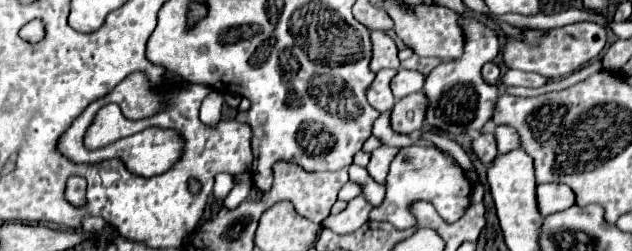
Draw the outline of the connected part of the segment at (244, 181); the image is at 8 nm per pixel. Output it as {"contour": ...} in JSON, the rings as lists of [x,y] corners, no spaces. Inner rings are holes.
{"contour":[[[250,172],[234,174],[234,180],[236,180],[236,186],[230,190],[230,194],[226,196],[226,200],[222,203],[223,206],[228,206],[228,208],[236,208],[242,200],[246,200],[248,194],[250,194],[250,188],[252,188]]]}

